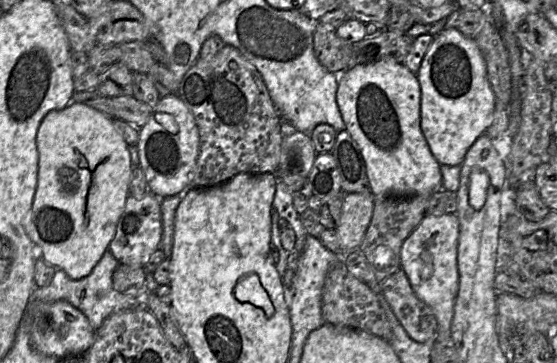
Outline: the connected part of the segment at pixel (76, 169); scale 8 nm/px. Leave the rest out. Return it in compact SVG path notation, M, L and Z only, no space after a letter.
M76 102L68 105L62 110L50 111L41 121L36 136L36 146L38 150L37 187L31 210L25 216L23 226L28 236L35 244L39 256L42 256L56 269L63 270L73 280L79 280L88 276L99 262L104 252L109 248L109 244L116 234L118 221L124 211L126 200L129 196L129 186L132 174L129 146L121 134L115 129L112 119L117 118L108 117L94 108Z

